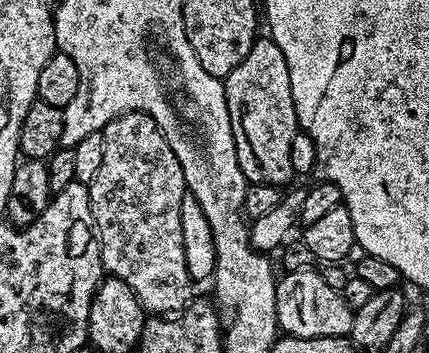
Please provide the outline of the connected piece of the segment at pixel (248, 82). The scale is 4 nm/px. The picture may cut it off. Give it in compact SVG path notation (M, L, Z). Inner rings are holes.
M257 36L256 42L250 47L250 55L246 55L246 59L242 59L242 63L238 63L238 67L234 67L234 71L230 71L230 75L223 78L223 83L224 94L226 95L226 107L230 111L230 127L234 135L234 147L238 151L238 167L242 167L242 175L250 183L284 187L284 184L290 179L293 180L294 177L292 168L290 167L290 143L294 140L298 126L296 123L296 112L294 111L294 95L290 95L290 67L286 67L286 55L282 55L282 47L278 47L278 43L274 43L271 36Z

